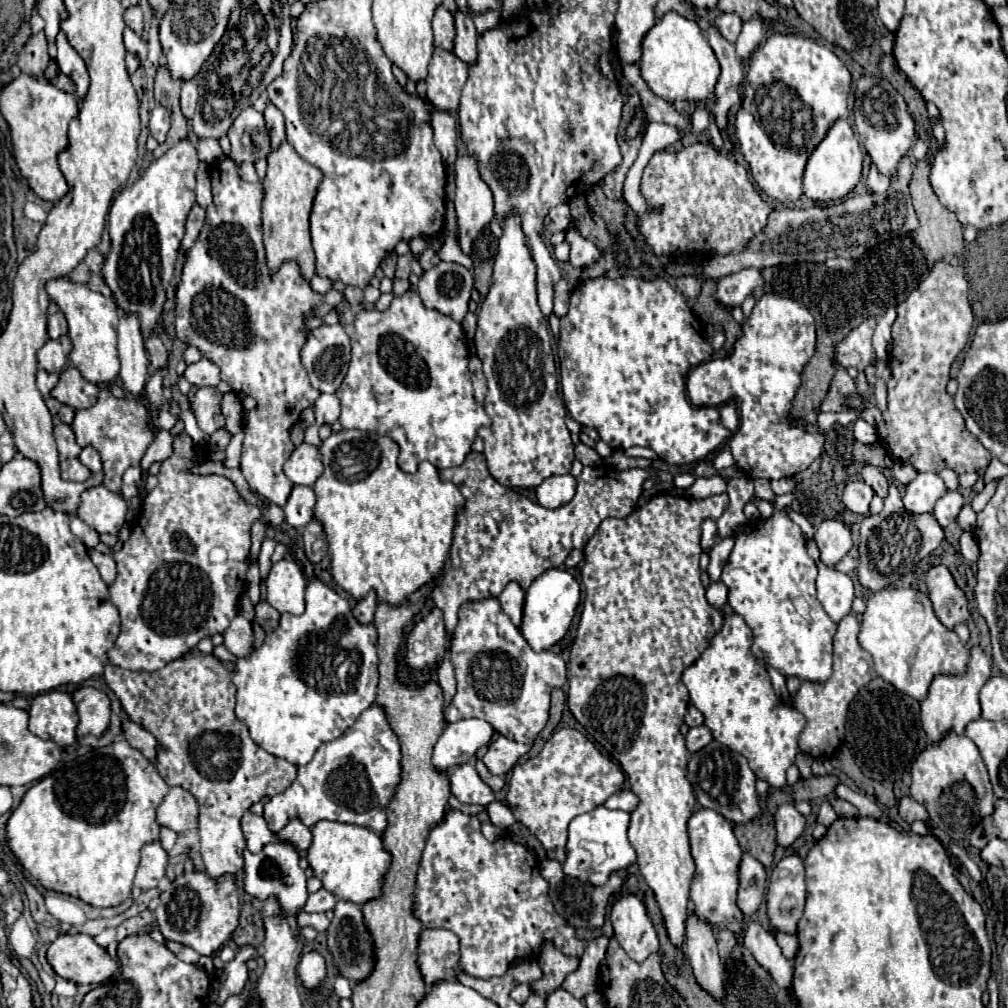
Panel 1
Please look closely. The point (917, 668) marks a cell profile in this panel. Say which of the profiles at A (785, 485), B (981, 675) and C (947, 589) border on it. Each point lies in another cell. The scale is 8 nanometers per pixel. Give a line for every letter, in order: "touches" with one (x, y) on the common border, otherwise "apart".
A: apart
B: touches (946, 674)
C: touches (935, 614)

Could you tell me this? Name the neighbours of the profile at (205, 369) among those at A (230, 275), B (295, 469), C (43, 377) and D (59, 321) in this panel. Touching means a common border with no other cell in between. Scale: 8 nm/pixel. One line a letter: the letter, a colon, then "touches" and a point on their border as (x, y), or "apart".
A: touches (216, 365)
B: apart
C: apart
D: apart

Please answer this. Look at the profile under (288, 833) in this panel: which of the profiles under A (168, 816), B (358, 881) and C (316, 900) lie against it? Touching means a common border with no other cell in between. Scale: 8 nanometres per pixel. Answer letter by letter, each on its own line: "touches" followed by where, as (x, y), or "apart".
A: apart
B: touches (310, 841)
C: apart

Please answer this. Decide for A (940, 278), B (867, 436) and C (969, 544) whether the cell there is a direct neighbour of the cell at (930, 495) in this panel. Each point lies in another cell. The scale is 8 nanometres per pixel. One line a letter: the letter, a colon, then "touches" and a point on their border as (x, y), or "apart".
A: touches (928, 471)
B: apart
C: apart

